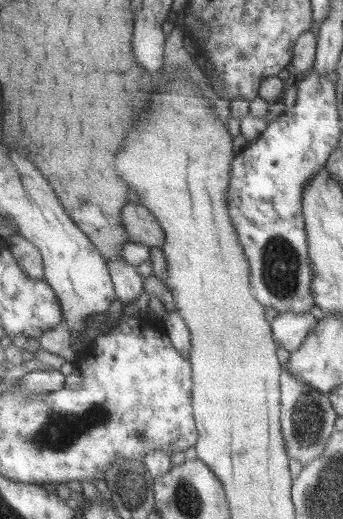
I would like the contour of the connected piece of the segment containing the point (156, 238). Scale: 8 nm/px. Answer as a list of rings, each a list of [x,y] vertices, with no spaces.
[[[141,201],[124,207],[122,217],[134,242],[143,242],[149,247],[163,246],[166,242],[164,227],[156,215]]]

